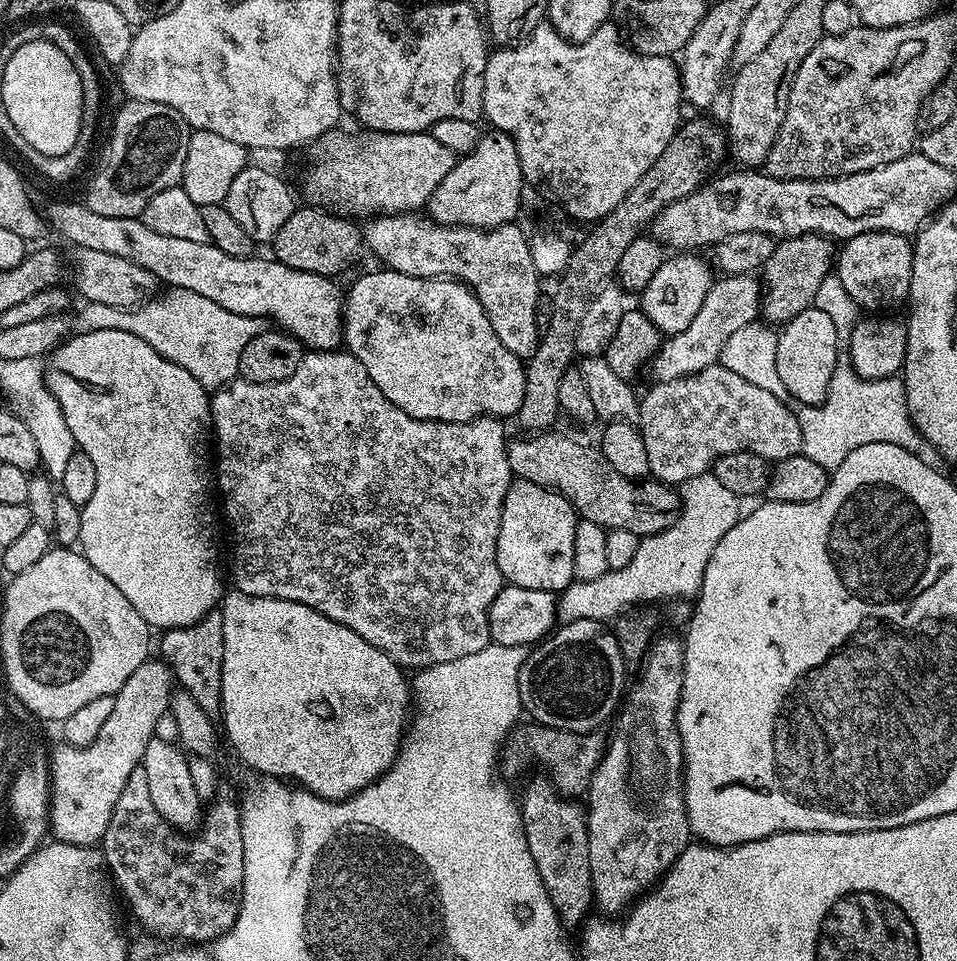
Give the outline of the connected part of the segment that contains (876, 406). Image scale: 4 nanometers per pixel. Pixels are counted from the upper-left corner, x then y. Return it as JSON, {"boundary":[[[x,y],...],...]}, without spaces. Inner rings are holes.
{"boundary":[[[846,350],[836,355],[827,398],[820,404],[803,405],[797,416],[802,429],[803,455],[829,472],[840,466],[851,450],[858,450],[858,446],[866,442],[890,442],[927,461],[934,456],[932,445],[921,436],[912,420],[903,379],[899,375],[879,380],[864,379],[856,373]]]}

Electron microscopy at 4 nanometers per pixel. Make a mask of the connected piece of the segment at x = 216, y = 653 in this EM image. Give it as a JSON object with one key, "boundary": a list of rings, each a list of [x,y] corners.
{"boundary":[[[220,611],[207,612],[198,622],[161,631],[159,636],[159,655],[171,669],[175,683],[188,692],[190,698],[194,698],[194,702],[198,702],[198,706],[202,706],[208,716],[219,717],[222,698],[222,650],[226,646],[224,619]]]}

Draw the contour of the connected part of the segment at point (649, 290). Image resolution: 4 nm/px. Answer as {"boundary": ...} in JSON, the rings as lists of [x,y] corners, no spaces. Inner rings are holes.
{"boundary":[[[672,254],[665,259],[662,266],[650,278],[650,282],[645,286],[644,291],[639,293],[639,307],[658,326],[661,334],[673,336],[694,319],[694,314],[698,314],[698,309],[702,307],[702,302],[706,299],[706,294],[712,289],[714,283],[713,269],[707,259],[699,260],[696,254]]]}

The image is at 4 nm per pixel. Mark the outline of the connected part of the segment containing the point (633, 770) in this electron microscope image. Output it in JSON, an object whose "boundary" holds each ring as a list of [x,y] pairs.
{"boundary":[[[672,636],[653,639],[639,668],[640,681],[633,688],[631,685],[623,697],[622,707],[614,720],[616,729],[612,736],[610,732],[604,757],[594,770],[586,793],[592,895],[595,907],[604,914],[623,913],[639,900],[665,872],[670,871],[672,863],[688,849],[693,839],[684,801],[684,743],[676,725],[684,673],[683,643]]]}

